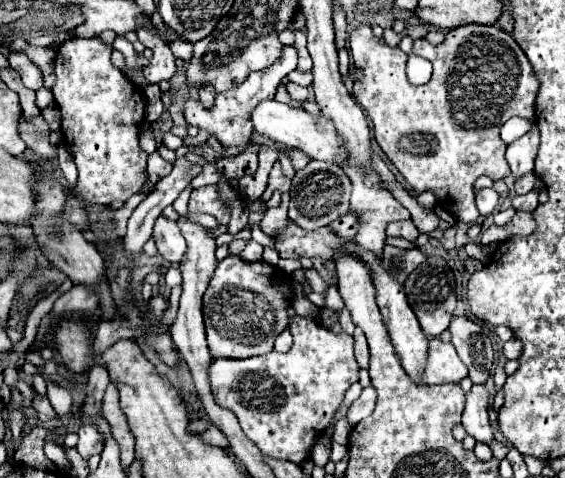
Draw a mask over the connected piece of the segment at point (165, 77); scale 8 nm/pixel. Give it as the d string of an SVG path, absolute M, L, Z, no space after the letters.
M141 28L137 32L137 36L139 36L139 42L153 52L153 56L149 60L149 66L143 68L145 80L149 84L169 82L175 76L175 72L177 72L177 68L175 68L175 56L173 56L169 44L161 42L149 28Z

